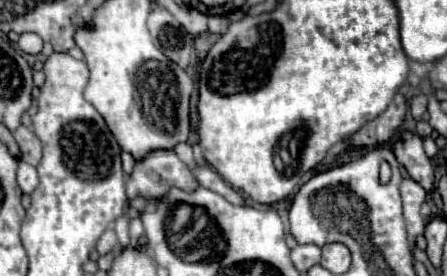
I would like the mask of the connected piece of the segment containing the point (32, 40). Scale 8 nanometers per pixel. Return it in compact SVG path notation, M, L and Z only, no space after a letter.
M23 33L23 35L19 37L17 45L19 45L19 49L21 49L23 53L37 55L37 53L41 53L41 49L43 49L43 39L41 39L39 35L35 35L35 33Z

